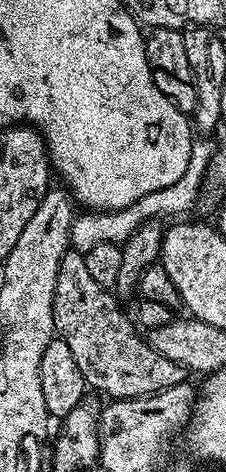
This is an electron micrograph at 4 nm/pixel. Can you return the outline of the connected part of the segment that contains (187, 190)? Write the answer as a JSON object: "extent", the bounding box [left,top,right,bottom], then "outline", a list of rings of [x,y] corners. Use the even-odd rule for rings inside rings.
{"extent":[68,155,206,254],"outline":[[[193,155],[188,164],[188,170],[170,187],[162,187],[158,191],[150,191],[150,195],[142,195],[133,205],[127,205],[125,209],[113,209],[111,211],[84,211],[72,220],[72,226],[68,231],[68,240],[75,252],[84,254],[90,251],[90,247],[98,247],[98,243],[114,243],[123,246],[127,239],[143,221],[163,218],[163,213],[180,213],[184,205],[195,200],[198,186],[202,181],[202,174],[206,168],[205,158]]]}

